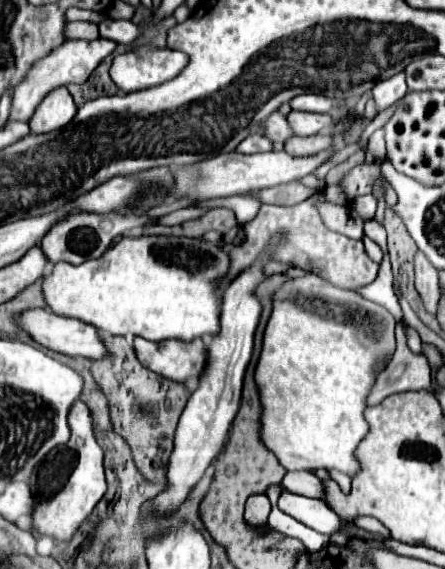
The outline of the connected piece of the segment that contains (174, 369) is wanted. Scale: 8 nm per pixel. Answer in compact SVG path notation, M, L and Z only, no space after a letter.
M136 336L134 352L138 352L142 366L176 382L184 382L190 376L200 376L206 364L206 350L200 338L194 338L194 342L150 342Z

